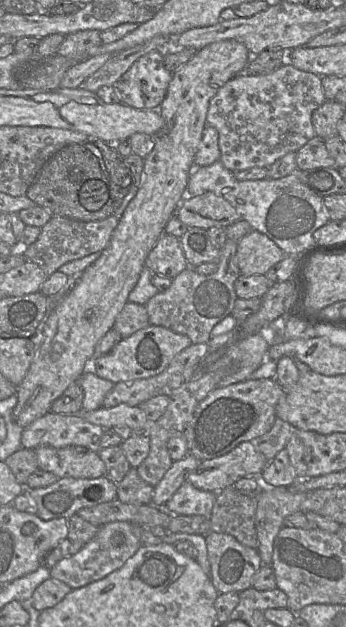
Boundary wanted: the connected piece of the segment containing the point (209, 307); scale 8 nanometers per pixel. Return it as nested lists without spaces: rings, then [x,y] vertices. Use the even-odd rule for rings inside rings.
[[[227,239],[220,250],[218,269],[209,275],[187,267],[171,280],[170,286],[155,294],[146,304],[150,325],[186,335],[193,344],[207,343],[214,326],[229,316],[237,299],[235,282],[241,276],[236,260],[237,241]]]

